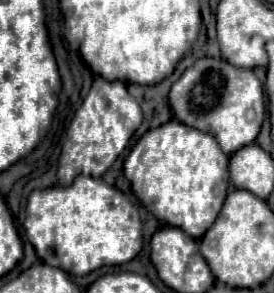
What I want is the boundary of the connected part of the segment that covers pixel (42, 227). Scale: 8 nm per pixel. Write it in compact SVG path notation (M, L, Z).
M77 176L71 186L61 188L61 186L51 186L45 190L33 190L27 200L27 218L23 222L25 232L29 242L35 246L37 256L49 264L57 266L73 276L85 276L93 272L95 268L101 266L115 266L115 264L125 264L133 260L141 246L143 246L143 236L141 236L141 220L139 212L133 206L133 202L119 192L117 188L105 184L103 180L95 180L91 176Z

